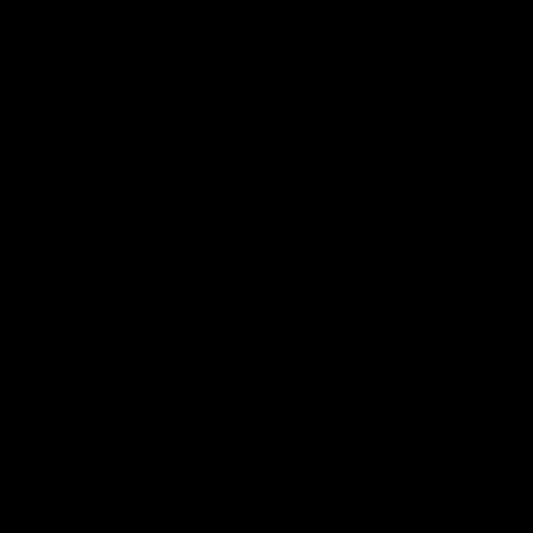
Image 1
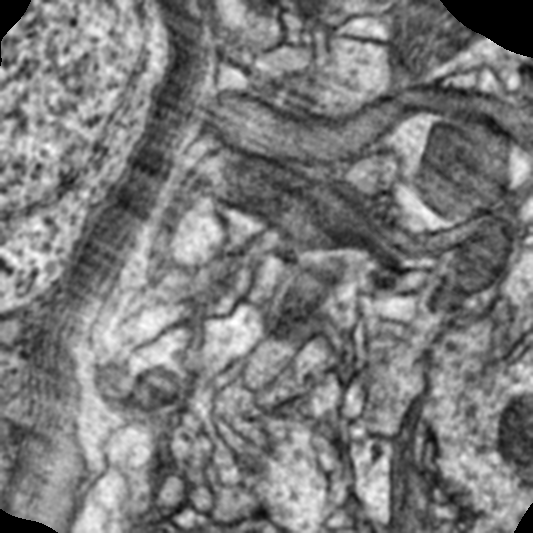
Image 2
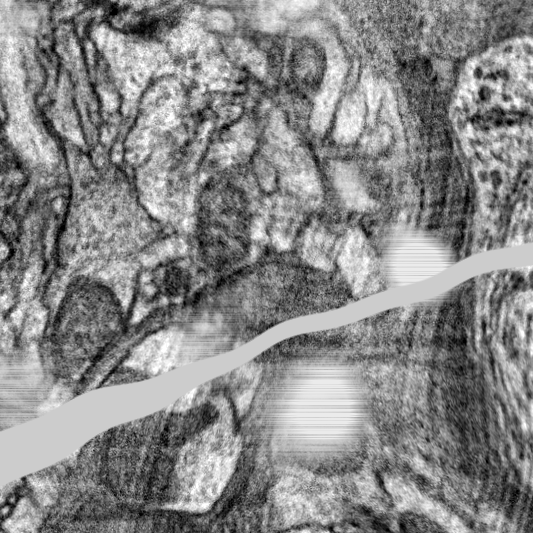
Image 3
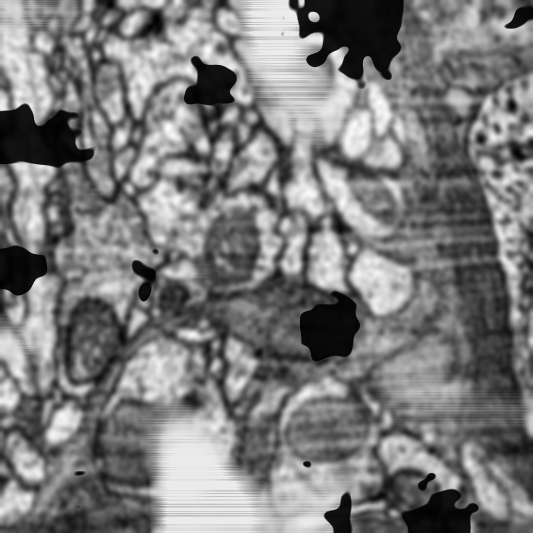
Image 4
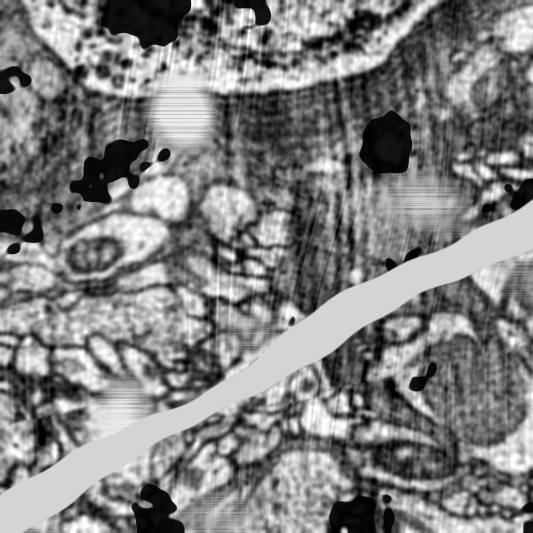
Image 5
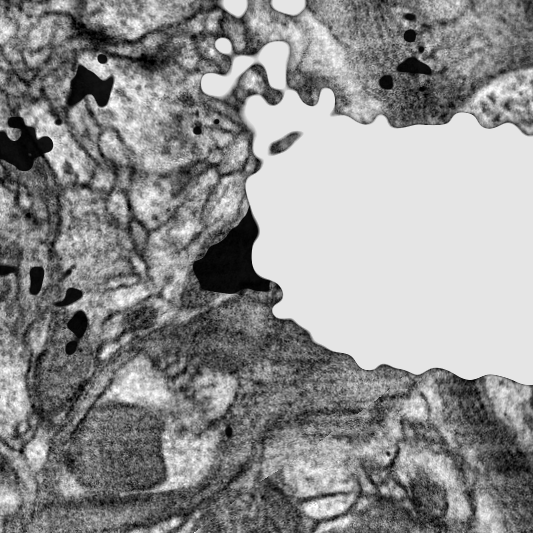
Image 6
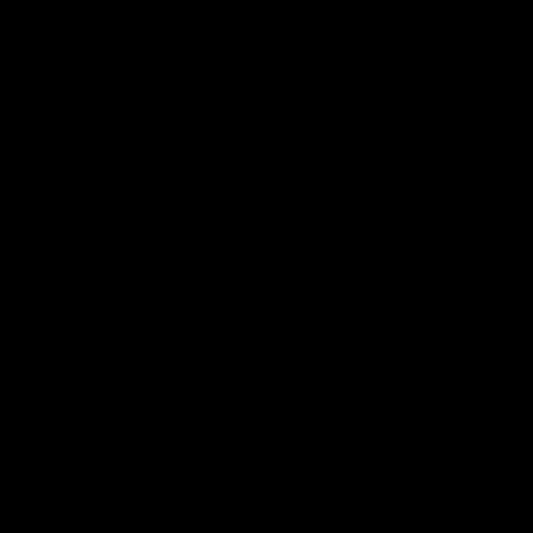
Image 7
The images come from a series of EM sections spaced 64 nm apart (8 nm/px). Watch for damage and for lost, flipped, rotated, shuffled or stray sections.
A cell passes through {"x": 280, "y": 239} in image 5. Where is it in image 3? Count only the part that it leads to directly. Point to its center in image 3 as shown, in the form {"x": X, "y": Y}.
{"x": 313, "y": 247}

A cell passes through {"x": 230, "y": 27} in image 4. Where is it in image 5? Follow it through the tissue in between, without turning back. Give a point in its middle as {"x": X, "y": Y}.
{"x": 2, "y": 353}

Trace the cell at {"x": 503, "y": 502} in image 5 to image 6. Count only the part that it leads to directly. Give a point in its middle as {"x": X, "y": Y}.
{"x": 36, "y": 451}

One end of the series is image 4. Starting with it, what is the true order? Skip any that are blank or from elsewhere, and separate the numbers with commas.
4, 3, 6, 2, 5

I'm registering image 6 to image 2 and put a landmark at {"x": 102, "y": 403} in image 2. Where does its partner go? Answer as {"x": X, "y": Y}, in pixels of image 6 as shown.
{"x": 324, "y": 73}

